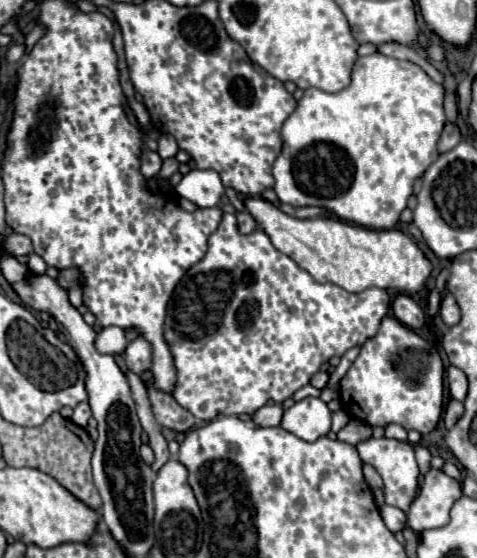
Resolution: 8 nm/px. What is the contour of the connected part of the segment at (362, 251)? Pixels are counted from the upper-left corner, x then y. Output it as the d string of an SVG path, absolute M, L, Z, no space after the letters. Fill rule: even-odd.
M245 198L243 206L255 218L257 228L269 236L273 246L295 260L317 282L333 282L349 292L377 286L383 290L415 294L431 274L431 262L401 230L369 230L331 216L301 220L281 212L263 198Z

